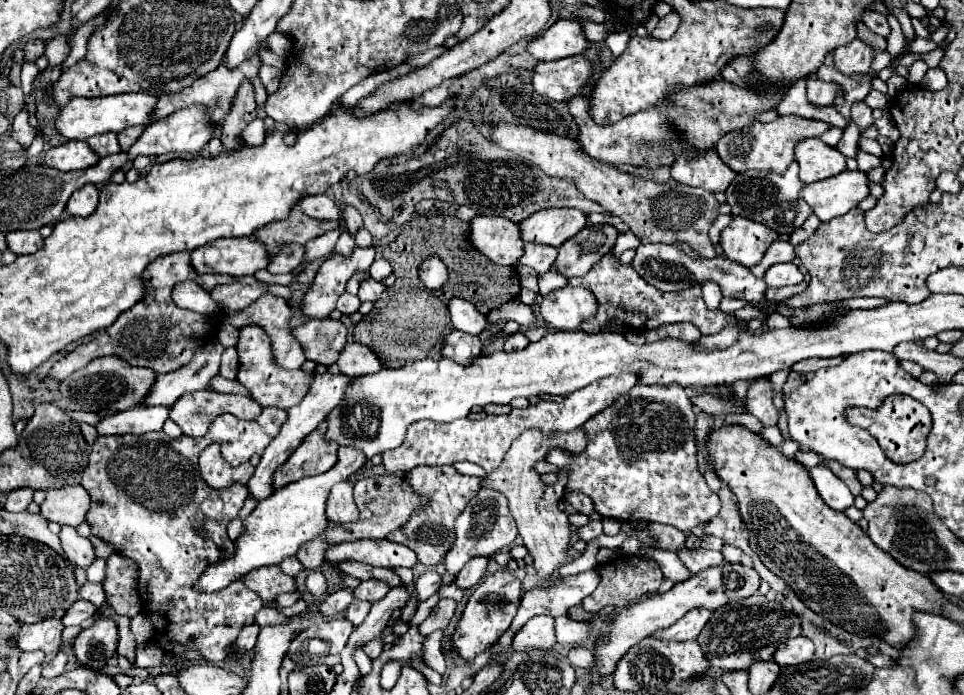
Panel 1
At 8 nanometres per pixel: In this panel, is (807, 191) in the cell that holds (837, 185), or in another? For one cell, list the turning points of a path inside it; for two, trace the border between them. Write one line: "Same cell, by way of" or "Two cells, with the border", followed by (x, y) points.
Same cell, by way of (822, 193)

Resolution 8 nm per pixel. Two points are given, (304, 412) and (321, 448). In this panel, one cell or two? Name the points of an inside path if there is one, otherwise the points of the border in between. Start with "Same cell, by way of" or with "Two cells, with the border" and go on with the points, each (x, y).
Two cells, with the border (274, 476), (277, 469), (294, 453), (294, 450), (298, 448), (302, 440), (310, 432), (313, 432), (318, 427), (318, 424), (325, 421)

